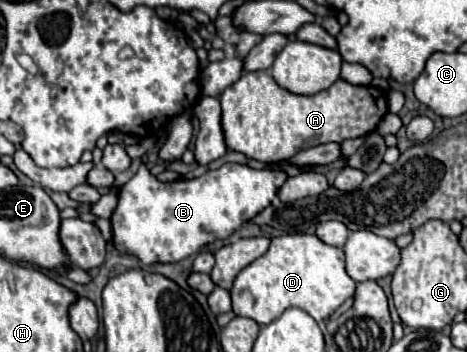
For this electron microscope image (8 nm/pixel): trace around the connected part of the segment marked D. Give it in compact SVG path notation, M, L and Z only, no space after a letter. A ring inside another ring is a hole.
M286 234L272 240L268 252L246 266L230 290L236 316L256 320L260 326L276 320L286 308L296 306L308 312L316 322L330 314L350 296L356 282L344 270L344 250L324 244L316 234Z

